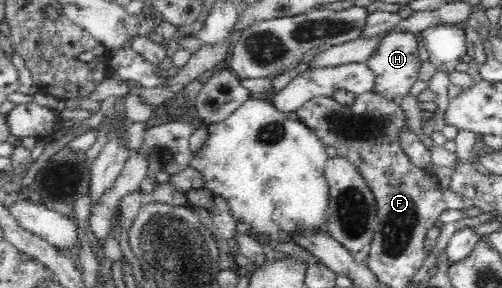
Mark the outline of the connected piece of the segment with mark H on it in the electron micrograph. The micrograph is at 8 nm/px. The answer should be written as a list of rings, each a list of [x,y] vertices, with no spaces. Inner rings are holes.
[[[393,32],[384,36],[375,53],[367,59],[367,65],[375,72],[375,85],[373,92],[389,100],[400,102],[409,93],[417,81],[421,61],[419,60],[418,43],[415,34],[405,32]]]

